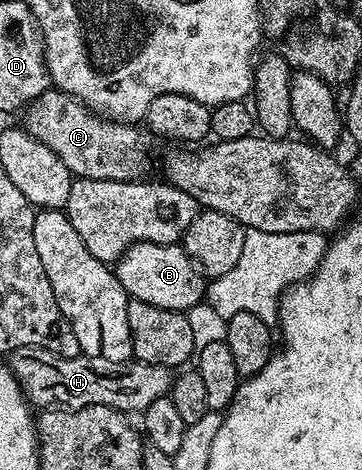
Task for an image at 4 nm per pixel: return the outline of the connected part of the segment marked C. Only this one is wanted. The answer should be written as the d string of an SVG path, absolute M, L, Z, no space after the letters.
M46 89L27 105L22 117L21 125L26 133L45 143L45 147L65 163L72 178L134 181L146 174L143 172L147 169L147 141L135 130L138 128L134 124L101 117L60 89Z

